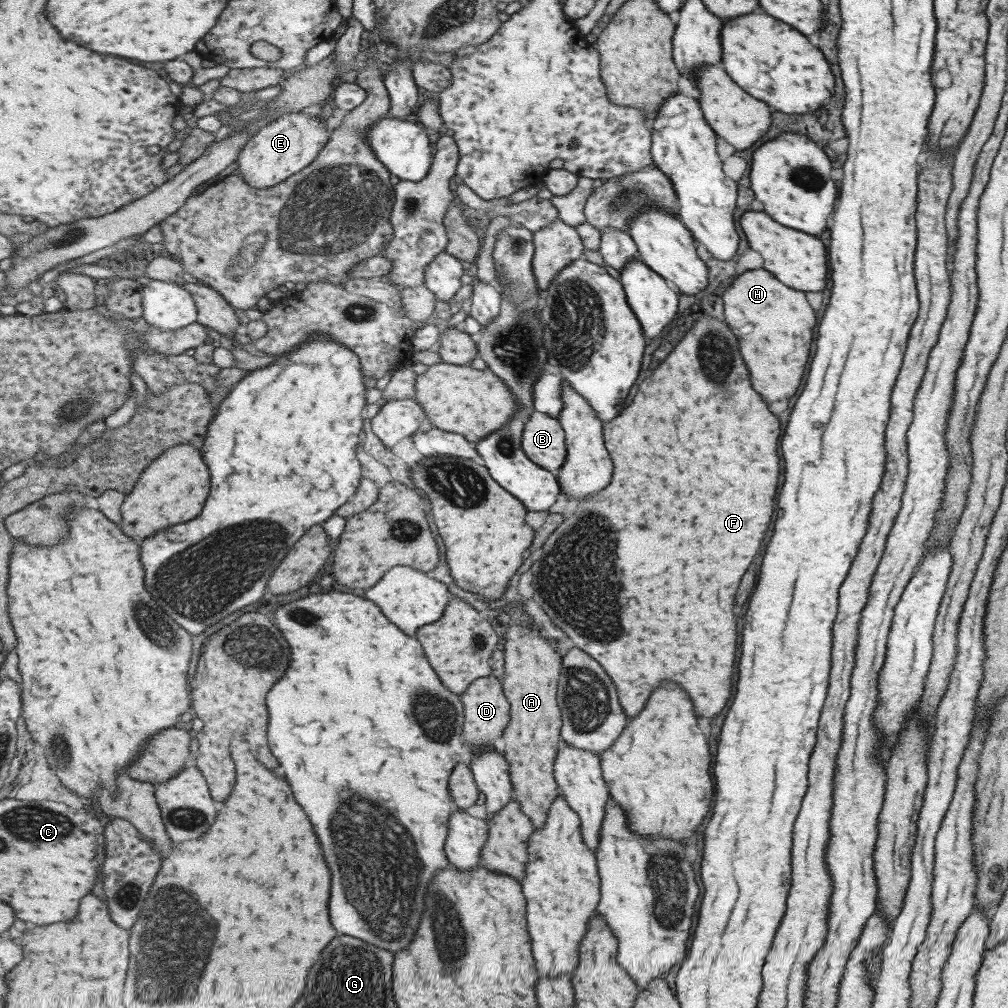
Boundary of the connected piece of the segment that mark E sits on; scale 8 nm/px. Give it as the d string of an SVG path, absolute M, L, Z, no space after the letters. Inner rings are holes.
M300 111L271 121L255 132L236 160L240 174L253 188L271 188L285 182L318 158L332 134L328 126L329 122L318 118L318 114Z

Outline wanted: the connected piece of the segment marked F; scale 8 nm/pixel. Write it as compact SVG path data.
M701 316L699 320L695 320L695 324L665 356L665 360L653 370L653 374L649 374L639 384L639 390L633 394L631 404L625 406L619 412L619 416L615 416L615 420L602 424L603 442L613 462L613 478L605 488L597 492L597 496L586 496L586 499L581 499L576 504L575 510L567 518L562 519L539 547L539 556L531 564L532 599L541 606L549 621L569 637L574 647L580 648L603 666L603 670L609 674L617 688L617 698L623 706L623 712L631 718L643 708L645 698L651 690L657 688L661 680L677 682L679 688L689 694L697 716L713 718L725 706L727 698L731 696L731 670L737 648L733 596L737 592L737 584L743 576L743 570L757 554L767 524L773 516L773 498L779 482L777 440L781 434L781 426L779 421L775 420L775 416L767 410L767 404L759 398L759 394L753 392L749 384L749 372L743 366L743 360L737 352L737 340L723 320L709 316Z

